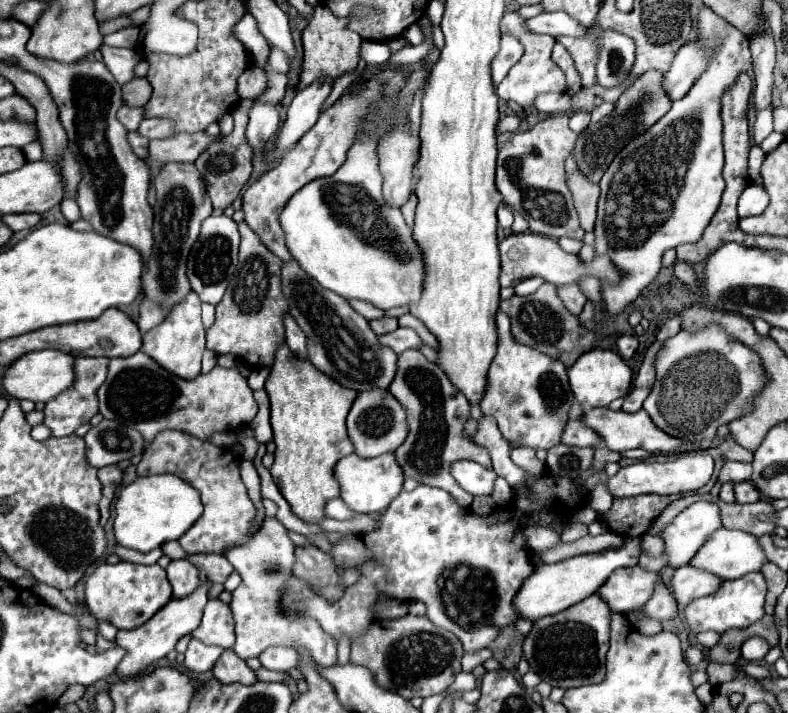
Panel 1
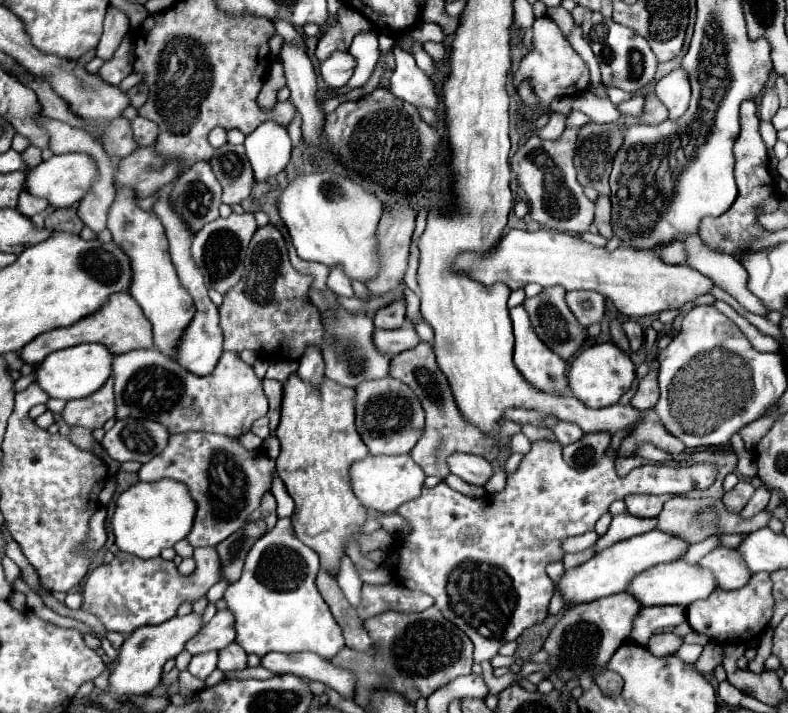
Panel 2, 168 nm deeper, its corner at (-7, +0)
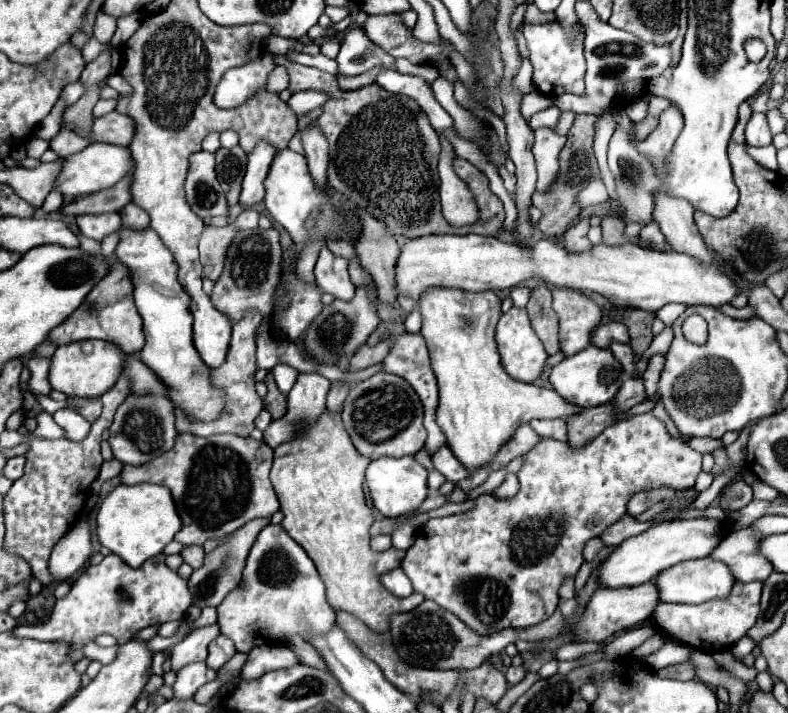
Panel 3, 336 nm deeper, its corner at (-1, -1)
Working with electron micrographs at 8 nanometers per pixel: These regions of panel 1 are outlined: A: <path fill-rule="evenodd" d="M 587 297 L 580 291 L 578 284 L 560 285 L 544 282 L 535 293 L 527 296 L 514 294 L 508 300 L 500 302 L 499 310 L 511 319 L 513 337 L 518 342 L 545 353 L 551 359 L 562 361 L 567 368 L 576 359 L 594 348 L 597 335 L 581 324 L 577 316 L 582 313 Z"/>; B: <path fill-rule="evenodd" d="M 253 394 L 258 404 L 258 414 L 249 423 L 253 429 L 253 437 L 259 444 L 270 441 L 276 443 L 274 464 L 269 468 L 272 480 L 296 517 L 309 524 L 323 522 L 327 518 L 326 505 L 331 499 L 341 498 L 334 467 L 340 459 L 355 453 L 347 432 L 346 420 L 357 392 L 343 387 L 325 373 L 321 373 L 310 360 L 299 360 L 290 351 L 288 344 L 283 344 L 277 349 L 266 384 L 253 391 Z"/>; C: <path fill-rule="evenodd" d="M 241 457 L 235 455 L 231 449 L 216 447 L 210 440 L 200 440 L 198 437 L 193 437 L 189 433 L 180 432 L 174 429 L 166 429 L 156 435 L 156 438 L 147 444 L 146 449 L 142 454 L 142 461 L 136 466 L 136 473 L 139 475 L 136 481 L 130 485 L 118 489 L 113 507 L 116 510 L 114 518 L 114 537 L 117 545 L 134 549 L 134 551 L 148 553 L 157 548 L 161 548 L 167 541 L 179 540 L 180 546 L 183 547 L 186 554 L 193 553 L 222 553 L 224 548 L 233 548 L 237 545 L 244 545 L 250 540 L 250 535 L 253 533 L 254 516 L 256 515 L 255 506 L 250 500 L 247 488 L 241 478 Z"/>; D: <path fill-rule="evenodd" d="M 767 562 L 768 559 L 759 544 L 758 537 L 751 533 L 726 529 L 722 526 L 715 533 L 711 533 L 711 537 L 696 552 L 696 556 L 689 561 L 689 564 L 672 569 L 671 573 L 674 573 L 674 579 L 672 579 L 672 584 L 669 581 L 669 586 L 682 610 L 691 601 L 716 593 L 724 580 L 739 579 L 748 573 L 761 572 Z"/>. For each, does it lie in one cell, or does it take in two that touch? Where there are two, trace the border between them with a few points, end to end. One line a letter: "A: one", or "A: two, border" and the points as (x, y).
A: two, border (557, 286), (557, 296), (576, 316)
B: two, border (264, 388), (270, 405), (269, 418), (273, 440)
C: two, border (138, 476), (155, 473), (176, 474), (199, 494), (202, 511), (179, 540)
D: two, border (689, 564), (713, 572), (724, 579)

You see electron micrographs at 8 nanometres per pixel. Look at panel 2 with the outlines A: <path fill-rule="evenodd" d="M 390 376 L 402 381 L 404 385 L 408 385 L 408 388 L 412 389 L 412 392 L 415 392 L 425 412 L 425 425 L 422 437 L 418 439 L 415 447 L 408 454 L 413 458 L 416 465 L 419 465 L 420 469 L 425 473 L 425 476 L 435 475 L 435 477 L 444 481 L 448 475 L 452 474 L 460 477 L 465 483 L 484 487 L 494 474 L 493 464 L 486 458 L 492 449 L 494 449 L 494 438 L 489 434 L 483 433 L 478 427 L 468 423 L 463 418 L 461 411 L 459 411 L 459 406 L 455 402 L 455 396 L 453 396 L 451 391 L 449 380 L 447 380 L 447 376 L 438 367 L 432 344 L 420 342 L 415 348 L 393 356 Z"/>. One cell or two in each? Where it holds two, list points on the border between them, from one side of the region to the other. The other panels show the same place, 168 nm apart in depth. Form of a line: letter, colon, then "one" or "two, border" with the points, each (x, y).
A: two, border (485, 458), (467, 452), (453, 452), (446, 459), (450, 473)

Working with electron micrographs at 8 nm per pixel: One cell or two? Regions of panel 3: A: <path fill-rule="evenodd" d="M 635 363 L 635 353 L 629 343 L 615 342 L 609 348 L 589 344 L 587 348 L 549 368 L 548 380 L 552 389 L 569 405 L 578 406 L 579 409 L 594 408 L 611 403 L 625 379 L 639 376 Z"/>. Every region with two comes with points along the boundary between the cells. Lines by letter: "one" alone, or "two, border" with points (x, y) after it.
A: two, border (610, 348), (612, 355), (618, 361), (627, 377)

